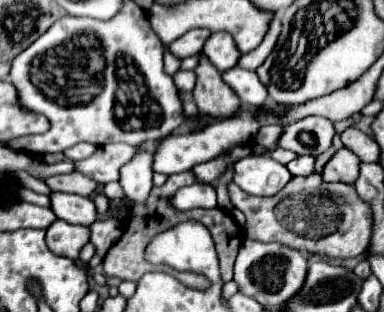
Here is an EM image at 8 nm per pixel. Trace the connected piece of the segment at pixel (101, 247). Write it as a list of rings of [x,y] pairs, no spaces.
[[[97,219],[95,225],[89,227],[89,231],[91,231],[91,243],[93,247],[97,247],[97,255],[93,255],[93,259],[89,261],[89,267],[97,267],[103,261],[107,249],[119,239],[123,229],[121,229],[121,223],[115,219],[107,219],[107,221]]]

